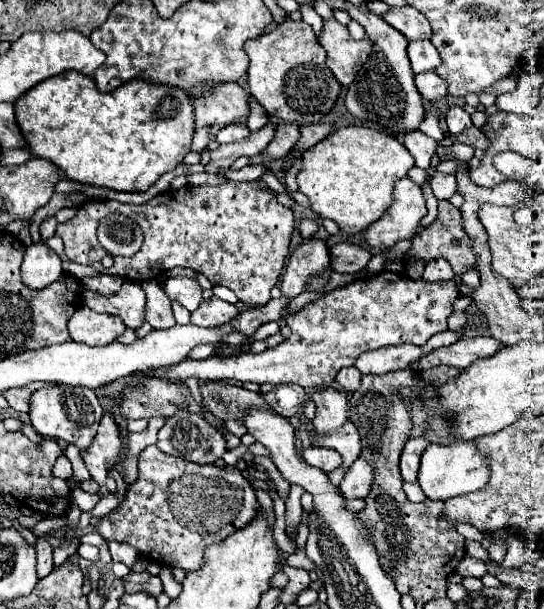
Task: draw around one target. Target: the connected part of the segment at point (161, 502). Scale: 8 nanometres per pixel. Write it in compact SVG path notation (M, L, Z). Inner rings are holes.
M156 445L146 447L138 457L138 479L128 489L126 499L100 521L98 533L106 541L126 541L138 549L138 553L146 559L168 567L182 567L188 573L202 569L206 557L204 551L210 545L222 543L234 531L246 527L260 513L260 503L256 499L256 491L248 483L248 479L236 467L216 467L216 465L194 465L186 463L186 459L172 457L162 453Z

